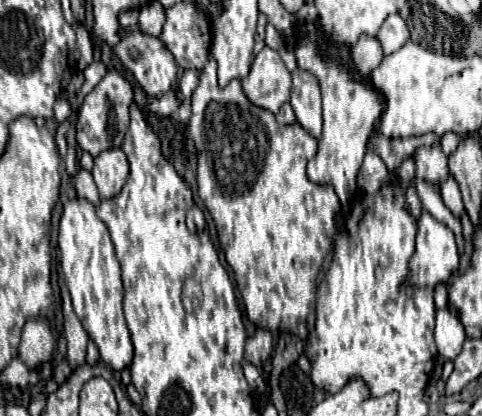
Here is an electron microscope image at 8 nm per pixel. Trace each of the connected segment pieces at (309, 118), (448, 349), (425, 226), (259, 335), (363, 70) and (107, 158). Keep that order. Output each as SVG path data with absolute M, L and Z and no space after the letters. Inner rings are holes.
M296 68L292 72L292 100L296 120L316 138L322 134L322 94L312 72Z
M442 308L436 312L436 328L434 338L438 344L438 358L454 360L462 348L462 342L466 340L464 324L460 324L460 316L452 316L448 308Z
M422 212L418 220L416 250L410 260L410 282L416 286L436 286L440 282L448 282L456 270L458 270L458 248L454 232L446 224L432 218L428 212Z
M258 330L252 338L246 340L246 348L244 348L244 360L262 368L264 364L270 362L274 344L272 344L272 334L266 330Z
M360 36L360 40L352 46L352 60L362 76L368 76L384 58L380 42L372 36Z
M120 148L100 152L94 158L94 170L92 176L96 180L96 186L100 190L100 196L104 200L110 200L124 188L124 180L128 180L128 158Z

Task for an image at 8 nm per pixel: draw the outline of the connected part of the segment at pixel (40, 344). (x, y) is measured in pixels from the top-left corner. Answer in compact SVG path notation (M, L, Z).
M30 320L22 330L20 358L28 368L36 368L52 358L56 338L46 320Z

